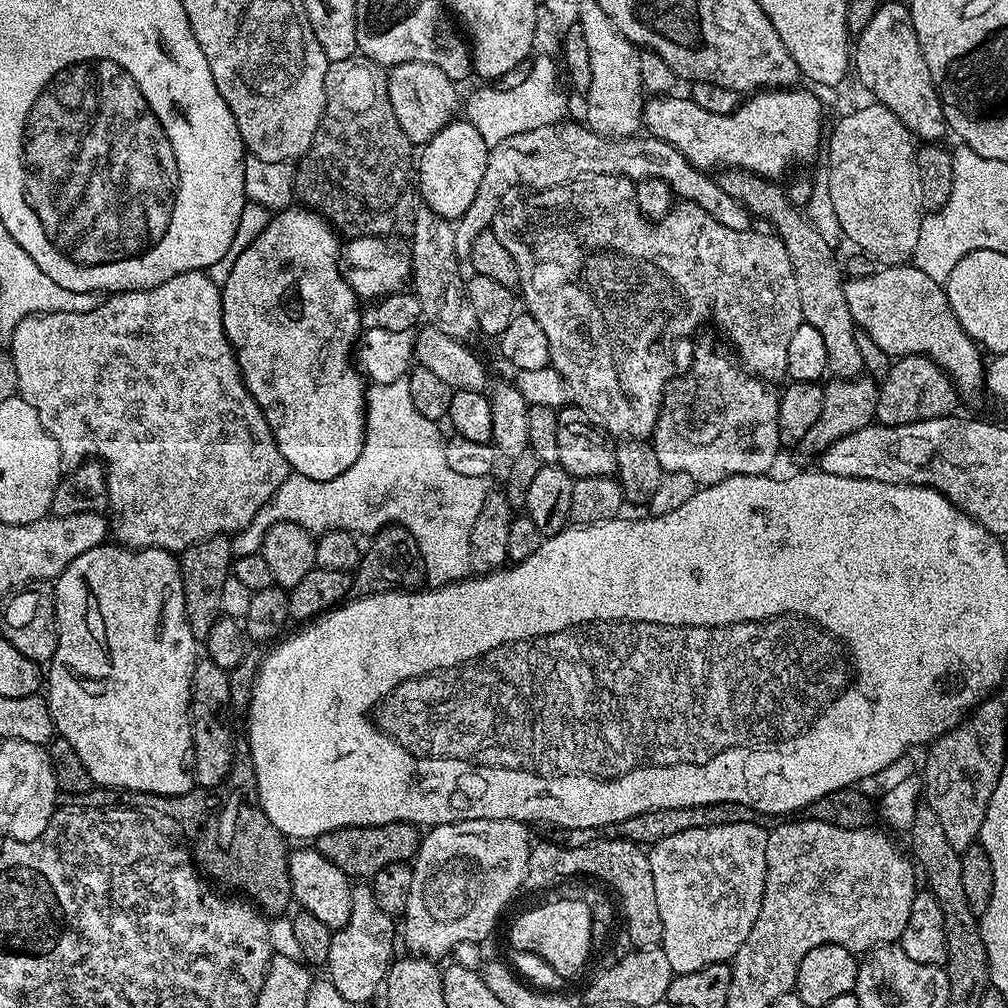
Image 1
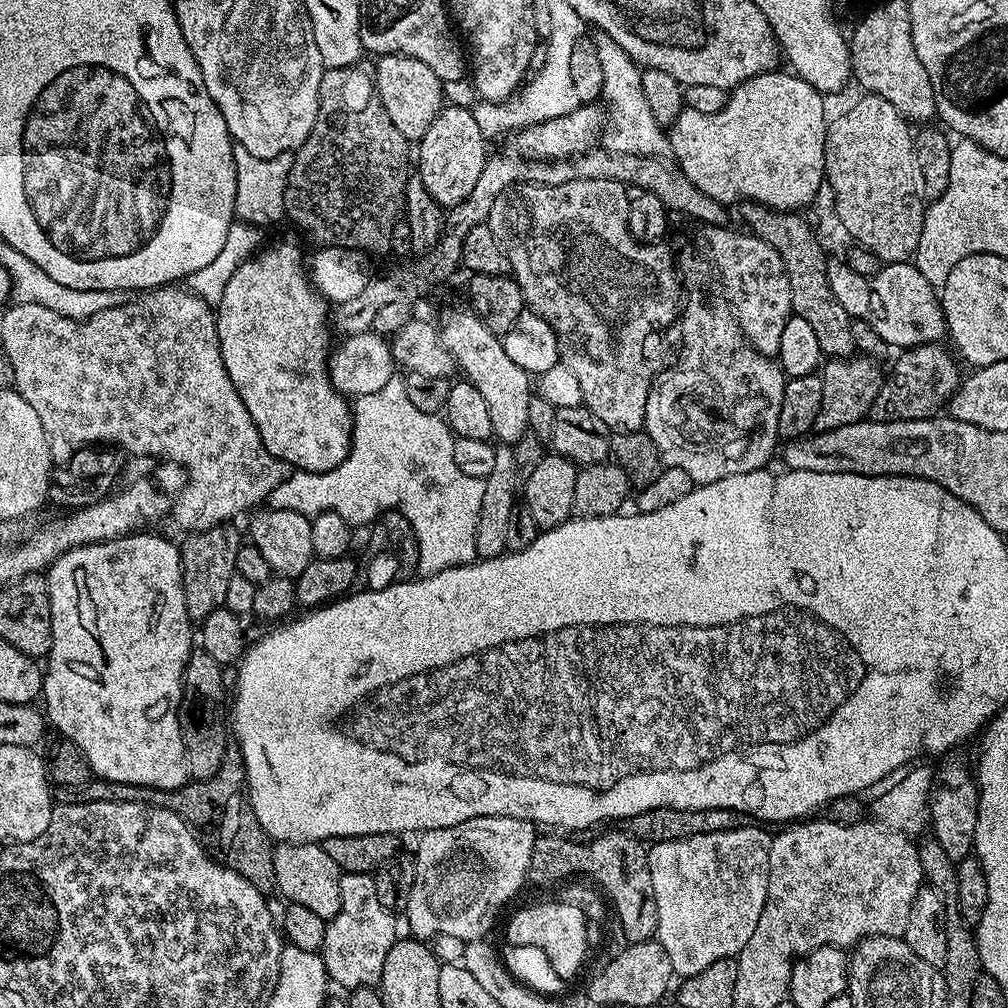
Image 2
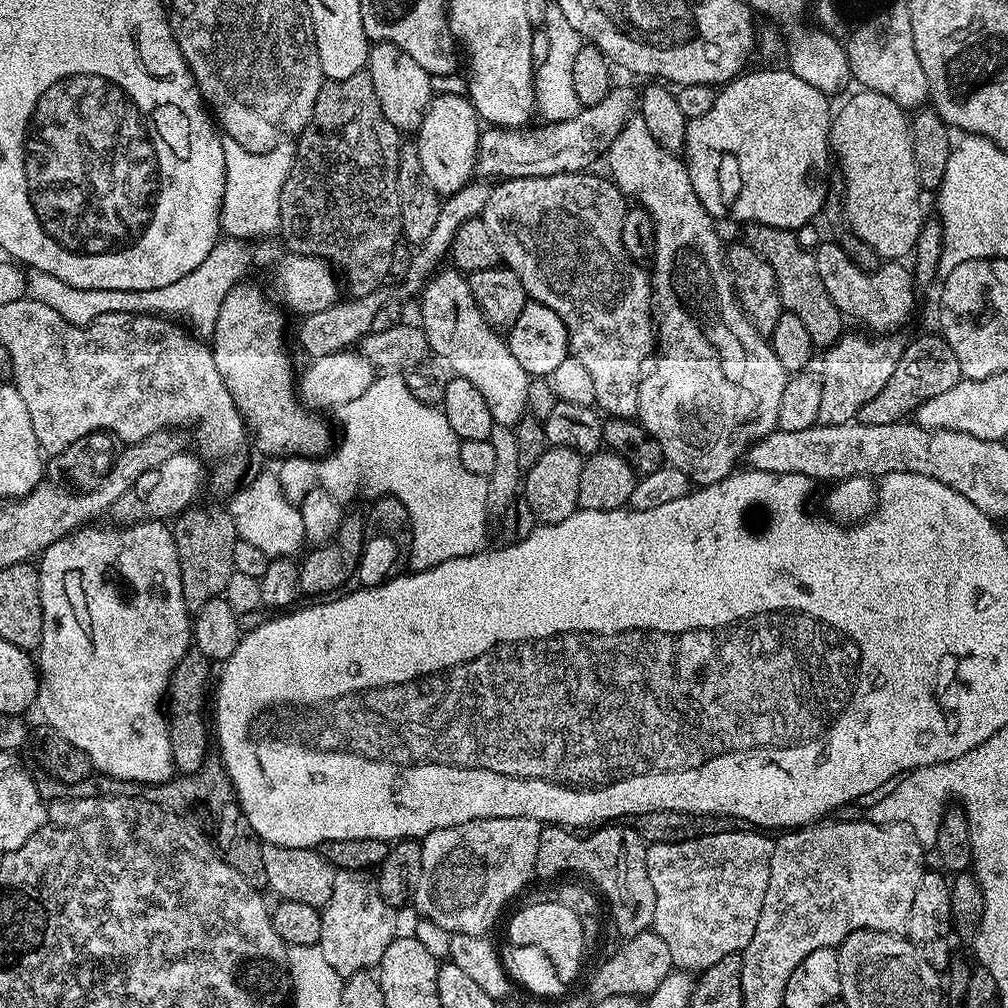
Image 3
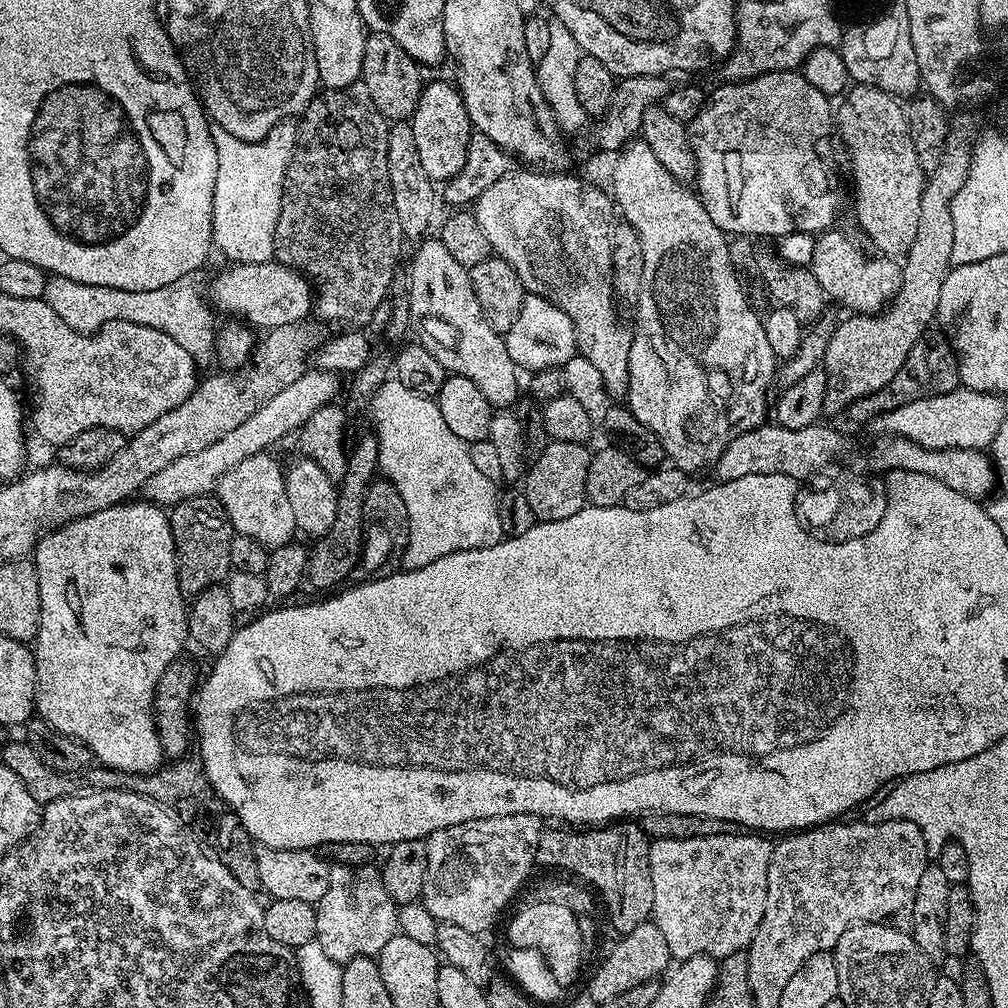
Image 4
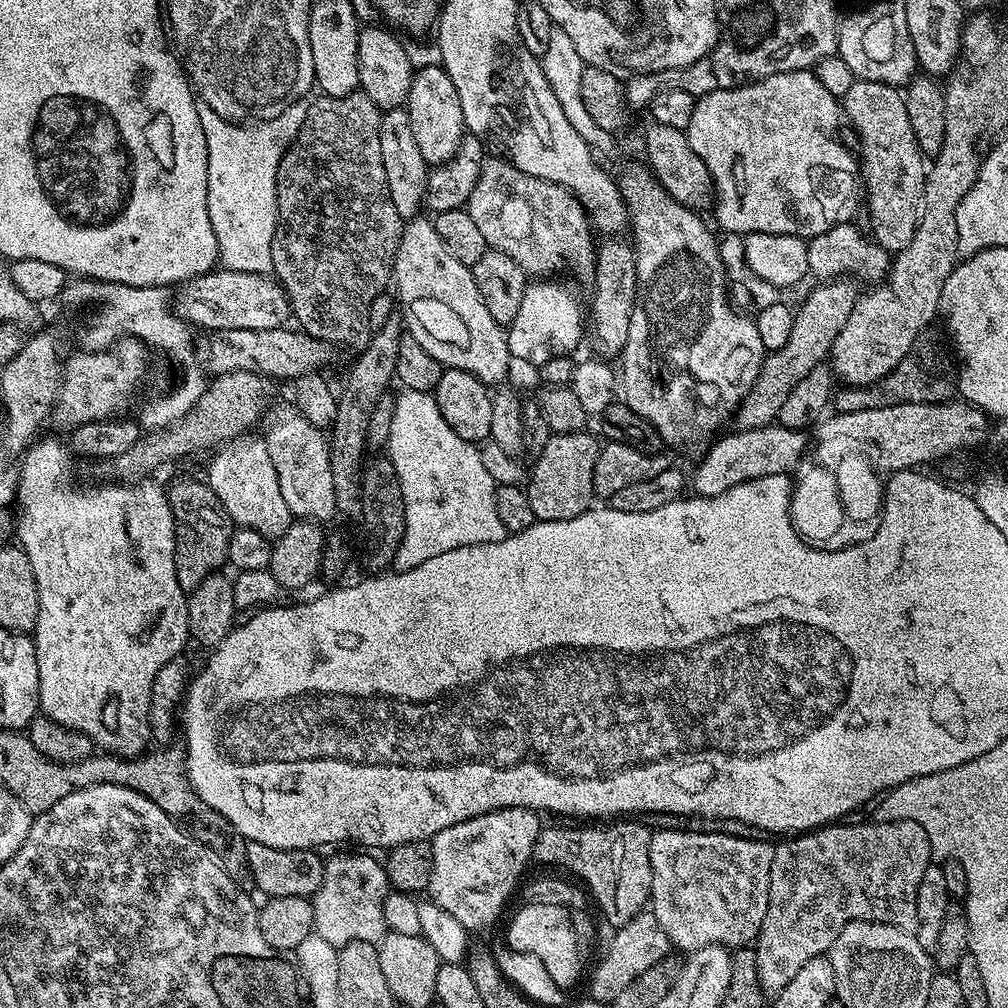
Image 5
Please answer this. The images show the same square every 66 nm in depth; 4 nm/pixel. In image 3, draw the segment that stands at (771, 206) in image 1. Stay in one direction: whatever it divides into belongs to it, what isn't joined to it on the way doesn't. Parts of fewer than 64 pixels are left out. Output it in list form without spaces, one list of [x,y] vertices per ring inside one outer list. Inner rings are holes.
[[[761,224],[743,225],[743,243],[750,250],[754,250],[774,270],[776,289],[780,294],[780,302],[783,311],[790,314],[798,314],[798,318],[806,326],[810,333],[813,345],[817,349],[827,350],[835,344],[841,336],[845,335],[845,317],[834,306],[830,294],[826,294],[826,286],[822,286],[822,278],[818,278],[818,266],[816,257],[807,248],[803,248],[795,231],[774,226],[762,226]]]

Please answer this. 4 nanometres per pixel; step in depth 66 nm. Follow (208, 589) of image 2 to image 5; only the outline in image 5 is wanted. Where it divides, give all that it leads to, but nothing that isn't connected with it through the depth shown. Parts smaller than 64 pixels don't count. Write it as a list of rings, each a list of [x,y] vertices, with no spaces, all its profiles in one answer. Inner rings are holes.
[[[203,479],[176,480],[167,489],[172,517],[176,523],[176,549],[174,550],[174,570],[178,574],[178,586],[185,594],[190,594],[206,578],[221,571],[228,564],[230,538],[234,527],[230,514],[218,502],[218,494],[209,488]]]

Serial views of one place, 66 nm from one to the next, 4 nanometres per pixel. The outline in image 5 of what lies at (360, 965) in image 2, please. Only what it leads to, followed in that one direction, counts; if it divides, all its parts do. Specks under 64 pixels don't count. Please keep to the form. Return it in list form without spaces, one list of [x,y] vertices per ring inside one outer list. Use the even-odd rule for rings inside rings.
[[[364,850],[356,851],[360,852],[340,852],[337,856],[327,857],[324,860],[322,886],[318,886],[316,895],[311,897],[312,909],[314,910],[315,935],[326,938],[326,942],[330,942],[330,946],[334,946],[338,950],[345,948],[350,942],[376,944],[383,940],[386,935],[383,906],[384,899],[387,898],[390,891],[388,875],[383,863],[372,857],[375,855]]]

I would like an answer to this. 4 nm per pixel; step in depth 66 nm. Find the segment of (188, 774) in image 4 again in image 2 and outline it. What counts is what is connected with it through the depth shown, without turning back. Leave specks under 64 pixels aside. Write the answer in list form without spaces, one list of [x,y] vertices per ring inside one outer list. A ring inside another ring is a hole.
[[[235,746],[229,747],[216,776],[208,780],[189,782],[183,788],[175,788],[173,792],[173,796],[158,796],[153,789],[143,788],[137,784],[123,784],[93,778],[86,786],[56,788],[54,800],[56,804],[81,804],[107,800],[143,800],[151,801],[151,803],[160,800],[160,804],[172,804],[172,808],[180,808],[185,820],[207,841],[215,859],[230,870],[240,872],[242,878],[249,880],[259,892],[271,893],[274,888],[274,870],[272,869],[274,844],[262,830],[251,804],[248,803],[244,759],[240,749]]]

